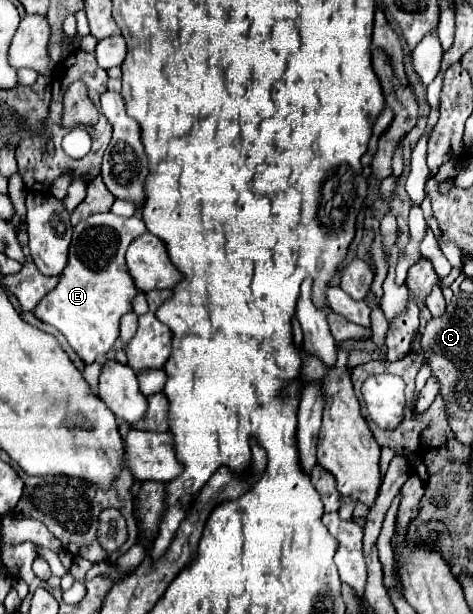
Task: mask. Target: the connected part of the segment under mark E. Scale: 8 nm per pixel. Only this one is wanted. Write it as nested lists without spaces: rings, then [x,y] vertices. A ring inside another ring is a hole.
[[[107,212],[93,214],[79,222],[73,230],[69,266],[63,270],[57,286],[37,304],[37,310],[33,310],[41,322],[63,332],[75,354],[85,364],[95,362],[113,348],[119,336],[119,320],[123,314],[131,312],[131,300],[139,294],[125,266],[125,250],[129,242],[143,232],[147,230],[139,216],[121,218]]]

